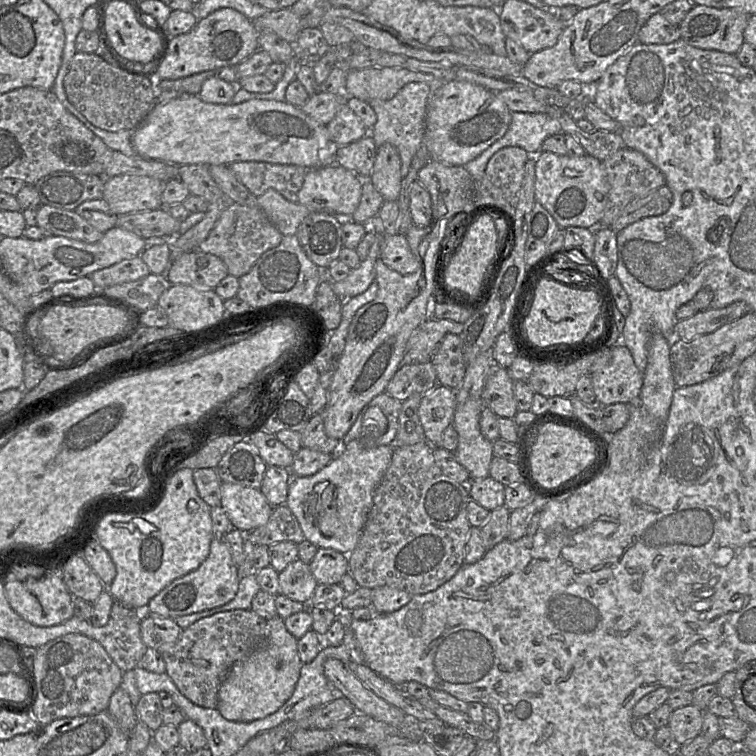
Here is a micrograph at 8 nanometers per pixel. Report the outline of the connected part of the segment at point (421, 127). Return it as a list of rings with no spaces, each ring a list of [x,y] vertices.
[[[410,82],[404,85],[390,100],[371,100],[369,105],[376,113],[376,123],[370,130],[370,135],[376,147],[389,143],[396,147],[401,160],[401,176],[407,176],[409,167],[417,152],[425,131],[425,117],[428,98],[432,88],[424,82]]]

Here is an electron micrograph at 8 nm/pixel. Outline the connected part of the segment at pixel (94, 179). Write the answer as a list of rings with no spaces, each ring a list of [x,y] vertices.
[[[57,171],[40,178],[34,187],[42,205],[75,210],[85,201],[103,198],[105,180],[99,175]]]

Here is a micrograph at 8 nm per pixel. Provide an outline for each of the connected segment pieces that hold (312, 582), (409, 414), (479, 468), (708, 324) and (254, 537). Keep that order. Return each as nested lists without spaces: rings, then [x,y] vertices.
[[[298,558],[289,563],[278,577],[281,594],[303,604],[310,603],[318,582],[313,576],[309,563]]]
[[[412,394],[405,401],[402,401],[397,435],[391,444],[394,448],[427,441],[418,415],[418,408],[423,395],[425,394]]]
[[[482,396],[470,398],[457,406],[453,419],[458,434],[458,446],[454,452],[458,462],[469,472],[470,479],[489,476],[494,456],[493,442],[487,440],[480,430],[480,415],[484,407]]]
[[[744,301],[733,302],[724,308],[698,311],[692,317],[676,322],[673,338],[691,341],[696,337],[712,333],[749,312],[751,312],[750,307]]]
[[[286,504],[274,506],[265,525],[245,534],[254,545],[266,546],[281,541],[299,544],[306,539],[297,518]]]

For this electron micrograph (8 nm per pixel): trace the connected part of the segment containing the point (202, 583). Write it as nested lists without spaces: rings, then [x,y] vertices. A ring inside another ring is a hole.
[[[215,536],[210,545],[209,555],[202,564],[196,570],[172,581],[149,601],[146,610],[140,612],[176,618],[215,608],[230,602],[236,596],[239,582],[238,566],[224,541],[224,536]]]

